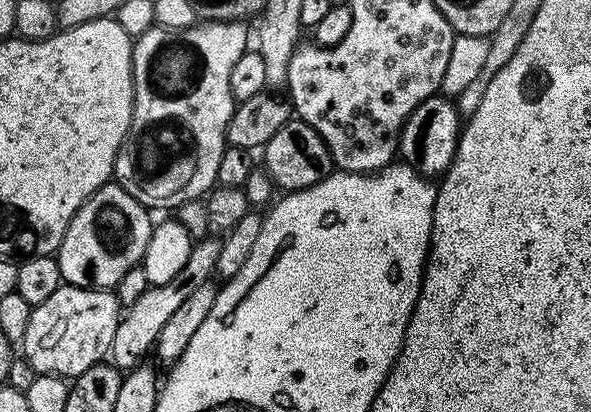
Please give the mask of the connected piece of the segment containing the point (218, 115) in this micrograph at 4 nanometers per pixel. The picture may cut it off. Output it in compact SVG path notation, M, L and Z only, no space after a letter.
M210 19L209 24L196 22L189 28L173 29L160 26L148 28L143 35L136 37L133 41L133 117L129 133L125 136L125 141L121 144L121 149L117 155L117 161L113 164L113 176L116 183L120 184L127 194L131 194L140 204L145 205L150 210L156 208L177 208L180 204L189 204L192 200L200 201L217 184L217 171L219 170L219 158L223 158L227 141L225 131L233 117L235 101L231 94L231 70L235 62L250 47L251 32L244 23L236 20L214 20Z

